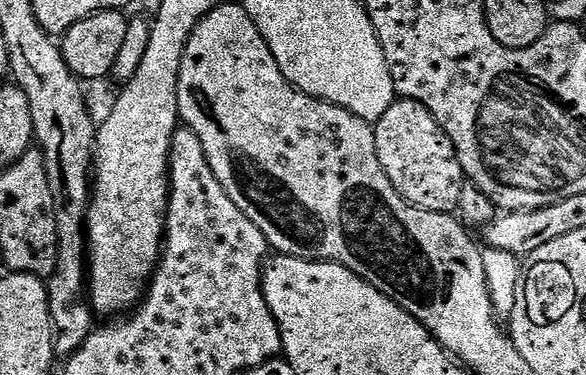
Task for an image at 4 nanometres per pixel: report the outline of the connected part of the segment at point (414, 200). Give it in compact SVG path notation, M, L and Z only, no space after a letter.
M397 98L389 110L374 121L373 127L381 170L385 170L397 194L401 194L401 198L415 208L454 213L461 202L465 177L457 150L449 134L437 126L437 118L433 118L433 114L429 114L421 102Z

